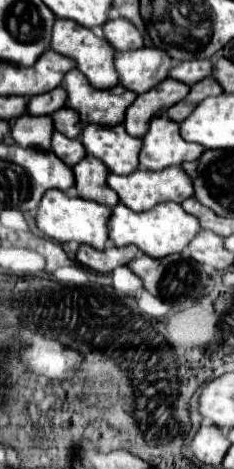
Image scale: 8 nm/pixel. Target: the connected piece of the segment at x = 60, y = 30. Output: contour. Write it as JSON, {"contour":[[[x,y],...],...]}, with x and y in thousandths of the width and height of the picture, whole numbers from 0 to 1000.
{"contour":[[[235,41],[226,70],[218,70],[218,104],[312,126],[329,147],[380,168],[397,186],[491,186],[500,181],[500,151],[483,151],[483,117],[491,104],[440,83],[389,70],[389,62],[346,58],[295,41]]]}

